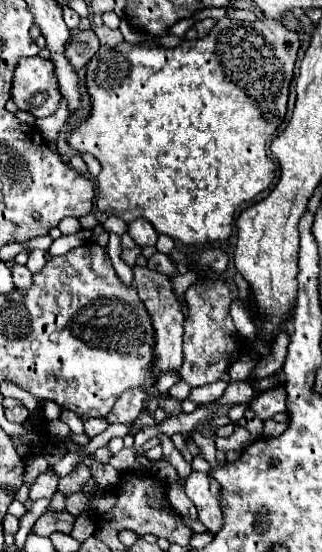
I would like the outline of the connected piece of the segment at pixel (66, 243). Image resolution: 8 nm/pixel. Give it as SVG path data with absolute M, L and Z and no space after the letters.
M79 230L77 234L71 234L71 236L61 236L61 238L57 238L57 240L51 244L49 254L51 254L51 256L65 254L65 252L69 252L71 248L83 244L83 242L89 240L89 238L91 238L91 232L89 232L89 230Z

